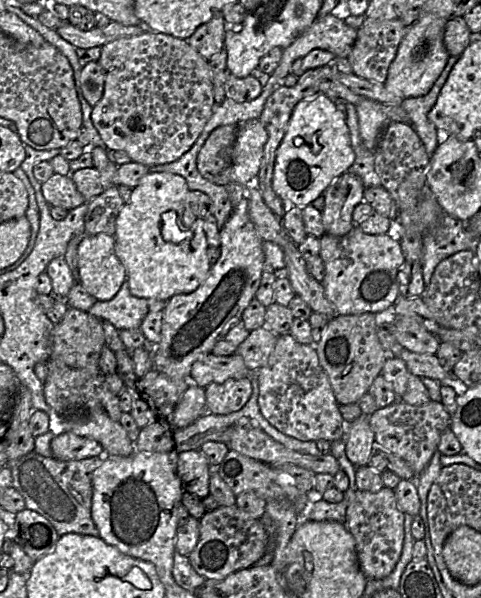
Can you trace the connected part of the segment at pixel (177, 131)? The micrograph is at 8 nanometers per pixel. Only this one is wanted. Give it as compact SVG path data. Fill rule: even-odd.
M146 30L140 35L123 37L106 43L101 47L98 62L105 72L105 84L103 96L91 112L91 120L108 151L125 151L130 156L131 161L151 167L174 162L193 146L212 115L215 101L213 97L213 77L209 62L188 44L187 40Z

